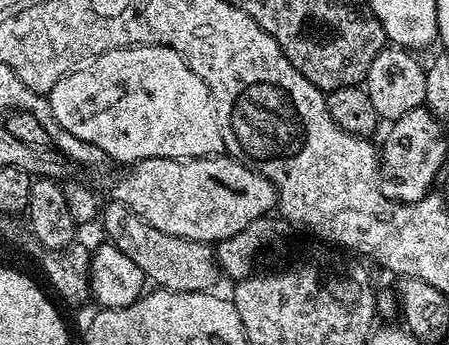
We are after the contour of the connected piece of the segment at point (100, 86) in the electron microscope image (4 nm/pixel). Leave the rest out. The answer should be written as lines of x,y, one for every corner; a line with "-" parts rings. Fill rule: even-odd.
121,47
97,55
56,81
48,98
56,121
64,129
99,146
111,160
126,163
122,165
133,165
142,159
204,159
221,156
224,151
208,85
188,69
184,57
171,47

